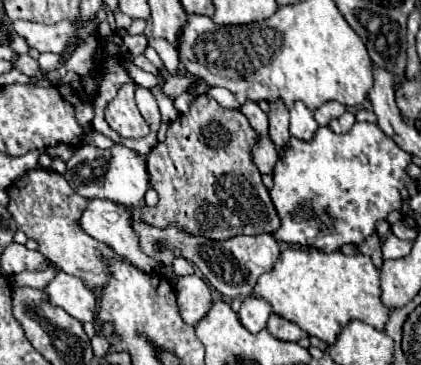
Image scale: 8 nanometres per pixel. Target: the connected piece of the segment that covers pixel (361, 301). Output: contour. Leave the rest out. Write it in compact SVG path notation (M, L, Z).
M288 248L280 254L276 266L270 272L260 276L260 280L254 288L254 296L268 300L272 304L274 314L298 324L310 336L320 338L328 346L332 346L338 340L340 330L350 320L362 320L362 322L374 326L376 330L382 330L390 318L390 312L392 312L380 300L380 270L374 266L370 256L364 256L360 252L346 256L342 252L330 252L328 254L328 252L314 250L314 248L296 248L296 250Z

